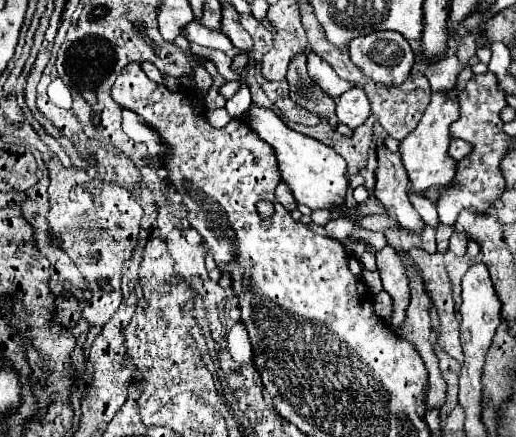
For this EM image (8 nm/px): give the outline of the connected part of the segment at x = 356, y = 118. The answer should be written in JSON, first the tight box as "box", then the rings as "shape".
{"box":[336,86,370,128],"shape":[[[354,86],[352,90],[344,92],[336,100],[336,114],[338,120],[350,128],[358,128],[366,122],[370,116],[370,102],[360,86]]]}

